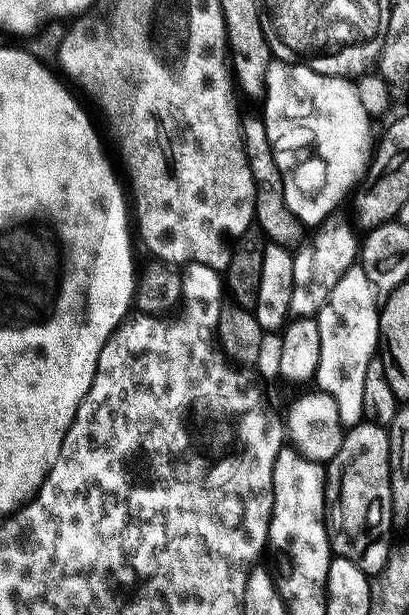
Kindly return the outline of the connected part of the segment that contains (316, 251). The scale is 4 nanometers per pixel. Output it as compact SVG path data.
M338 210L330 213L322 224L312 229L313 237L306 239L293 252L293 289L291 290L290 313L294 317L316 317L323 306L327 294L335 286L335 282L352 266L359 256L359 236L353 233L354 225L350 217Z

